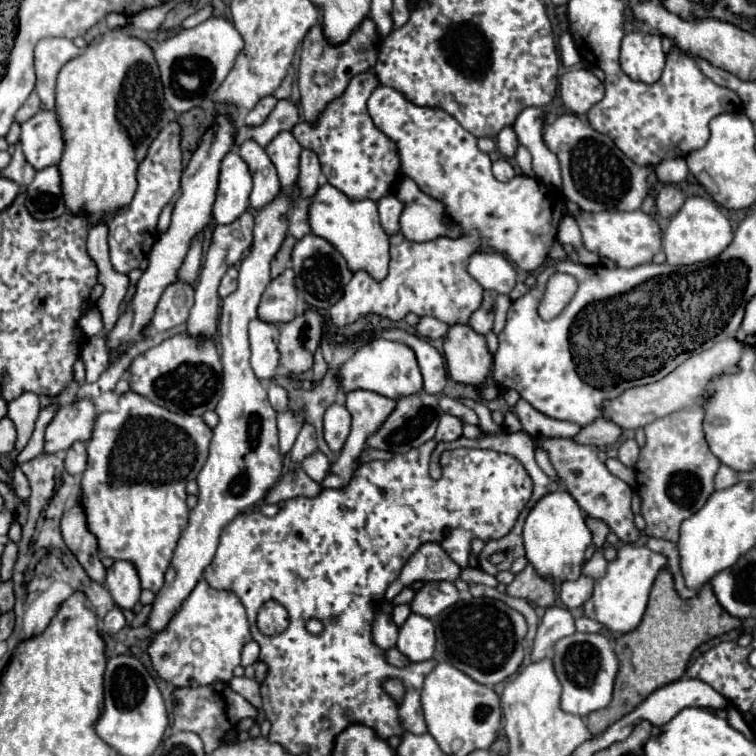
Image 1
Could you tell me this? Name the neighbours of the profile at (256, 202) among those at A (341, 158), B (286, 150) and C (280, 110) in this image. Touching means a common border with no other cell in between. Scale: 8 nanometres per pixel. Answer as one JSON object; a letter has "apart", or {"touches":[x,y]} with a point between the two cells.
{"A":"apart","B":{"touches":[274,168]},"C":{"touches":[254,140]}}

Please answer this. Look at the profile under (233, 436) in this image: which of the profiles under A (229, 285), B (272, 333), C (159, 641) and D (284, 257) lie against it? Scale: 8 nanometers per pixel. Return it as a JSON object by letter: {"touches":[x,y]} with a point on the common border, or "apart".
{"A":{"touches":[236,287]},"B":{"touches":[249,352]},"C":{"touches":[179,608]},"D":{"touches":[274,256]}}

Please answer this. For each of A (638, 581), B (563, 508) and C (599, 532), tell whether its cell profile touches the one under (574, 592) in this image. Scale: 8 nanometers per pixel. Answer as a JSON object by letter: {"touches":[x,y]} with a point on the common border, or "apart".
{"A":{"touches":[591,594]},"B":{"touches":[569,579]},"C":"apart"}

